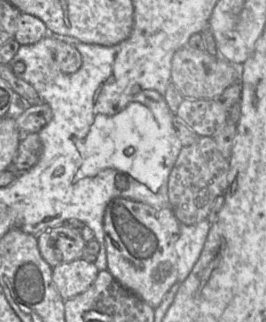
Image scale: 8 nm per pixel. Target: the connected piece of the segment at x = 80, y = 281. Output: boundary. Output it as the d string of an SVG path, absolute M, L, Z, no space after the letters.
M84 258L59 264L52 268L53 283L65 301L85 292L95 281L99 272L94 262Z

